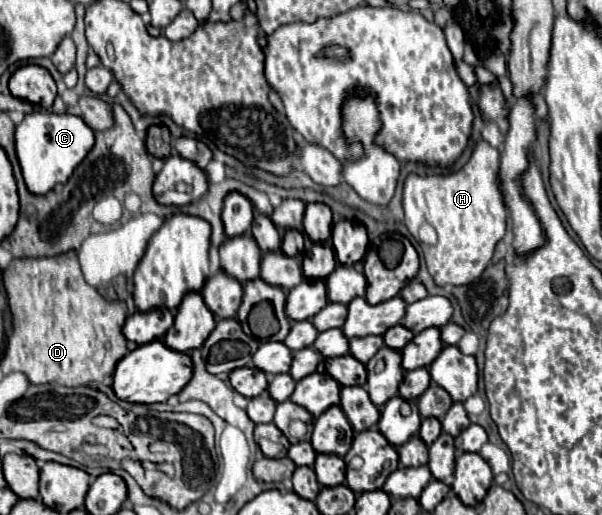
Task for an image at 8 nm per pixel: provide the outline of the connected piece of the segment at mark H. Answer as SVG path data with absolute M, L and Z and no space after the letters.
M480 138L474 148L470 160L456 172L448 174L408 174L404 180L404 192L402 192L402 208L404 208L404 224L410 230L412 236L418 236L420 220L428 222L436 228L438 242L434 246L422 246L424 258L428 272L436 280L438 286L462 286L468 282L474 282L482 272L484 266L490 264L494 248L498 240L504 238L506 234L506 204L504 196L500 190L500 180L498 180L498 170L500 170L500 152L490 146L484 138Z

